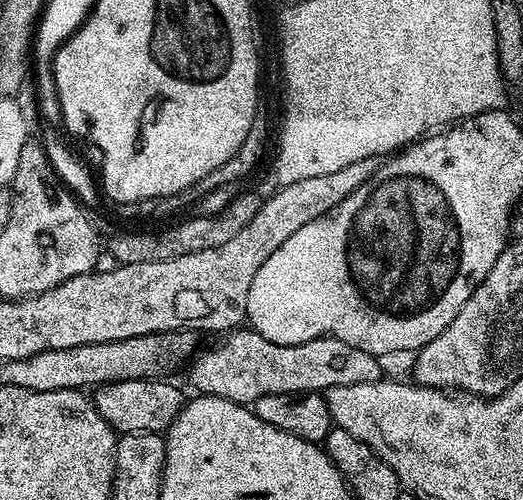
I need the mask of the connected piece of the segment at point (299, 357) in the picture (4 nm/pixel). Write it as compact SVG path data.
M232 329L220 343L204 346L190 360L191 383L200 395L212 395L234 403L254 405L269 393L326 393L337 385L375 383L385 371L376 356L365 353L332 335L310 339L297 345L277 345L253 329Z

